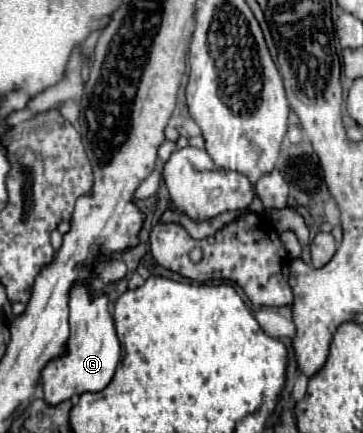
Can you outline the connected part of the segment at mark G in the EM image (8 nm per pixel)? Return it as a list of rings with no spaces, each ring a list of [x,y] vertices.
[[[75,282],[69,290],[69,328],[71,336],[65,344],[65,354],[49,360],[41,372],[41,386],[47,404],[59,404],[73,394],[103,390],[111,382],[121,360],[121,344],[109,314],[107,294],[97,294],[87,284]]]

